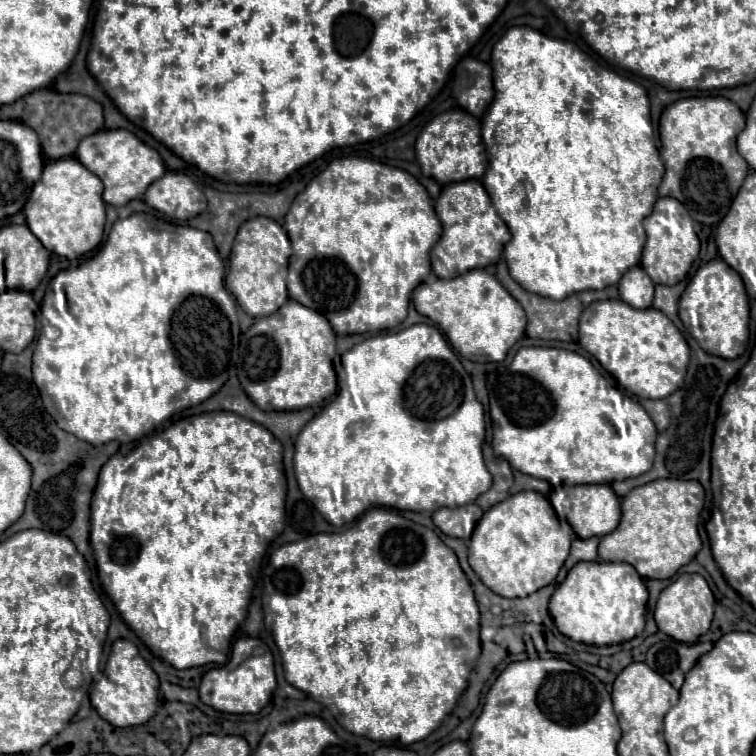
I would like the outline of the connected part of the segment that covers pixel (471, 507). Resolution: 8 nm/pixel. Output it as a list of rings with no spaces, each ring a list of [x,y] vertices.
[[[471,503],[453,509],[442,507],[442,509],[432,513],[432,519],[434,519],[434,525],[442,533],[446,533],[450,537],[468,539],[471,537],[478,521],[482,518],[483,513],[478,505]]]

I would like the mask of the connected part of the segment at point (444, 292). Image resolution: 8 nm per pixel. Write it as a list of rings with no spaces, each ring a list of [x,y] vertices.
[[[472,269],[464,275],[458,275],[454,279],[434,279],[428,283],[422,283],[414,289],[412,293],[412,301],[414,307],[420,315],[428,317],[452,343],[452,347],[466,359],[470,361],[478,361],[478,363],[492,363],[492,361],[504,361],[510,347],[524,335],[526,329],[526,313],[522,313],[522,305],[518,305],[518,301],[514,301],[514,297],[510,297],[510,293],[506,293],[506,289],[502,287],[502,283],[486,273],[484,269]]]

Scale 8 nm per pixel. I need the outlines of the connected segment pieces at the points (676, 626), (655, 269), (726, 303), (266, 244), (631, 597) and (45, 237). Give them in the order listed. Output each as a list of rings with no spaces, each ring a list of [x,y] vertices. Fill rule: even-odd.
[[[682,573],[674,583],[670,583],[658,597],[654,619],[660,631],[682,643],[696,643],[704,633],[708,633],[714,615],[714,595],[704,577],[696,573]]]
[[[660,197],[656,201],[654,213],[644,219],[644,229],[648,241],[642,253],[642,267],[646,269],[650,279],[660,285],[676,285],[684,281],[700,251],[700,241],[694,233],[694,221],[686,213],[684,205],[680,201],[674,201],[674,197]]]
[[[720,257],[702,265],[680,297],[680,319],[698,345],[724,359],[736,359],[746,351],[750,305],[740,275]]]
[[[252,217],[238,229],[230,253],[226,287],[250,317],[266,317],[288,301],[286,275],[290,253],[290,239],[274,219]]]
[[[580,561],[550,597],[550,615],[558,631],[588,645],[616,645],[644,631],[648,589],[638,571],[623,562]]]
[[[68,157],[50,161],[44,167],[38,185],[34,185],[30,201],[26,201],[26,223],[48,251],[70,261],[79,259],[96,251],[102,243],[106,223],[106,203],[102,201],[102,193],[102,181],[94,177],[94,173],[90,173],[78,159]]]

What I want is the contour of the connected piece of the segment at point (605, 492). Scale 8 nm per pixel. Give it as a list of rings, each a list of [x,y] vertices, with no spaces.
[[[584,484],[576,486],[560,486],[554,488],[549,495],[550,502],[556,511],[559,521],[566,519],[572,527],[574,537],[604,537],[618,527],[620,521],[620,497],[612,491],[608,484]]]

